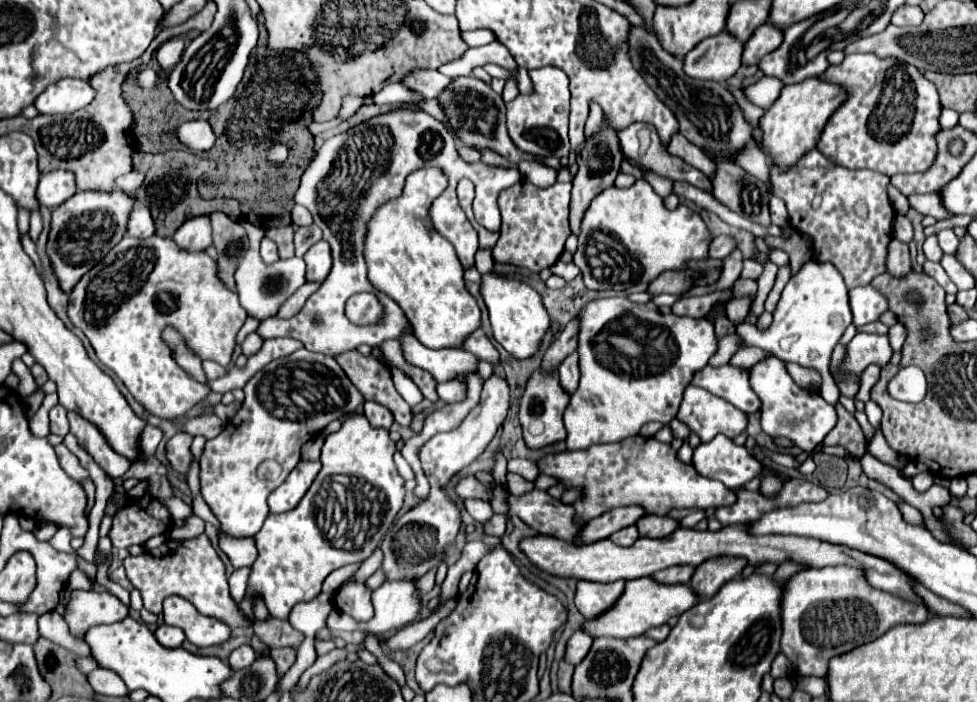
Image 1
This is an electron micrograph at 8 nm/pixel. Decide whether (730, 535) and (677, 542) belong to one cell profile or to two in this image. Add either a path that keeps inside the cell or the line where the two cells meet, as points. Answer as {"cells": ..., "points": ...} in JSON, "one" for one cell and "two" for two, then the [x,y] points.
{"cells":"one","points":[[687,537]]}

